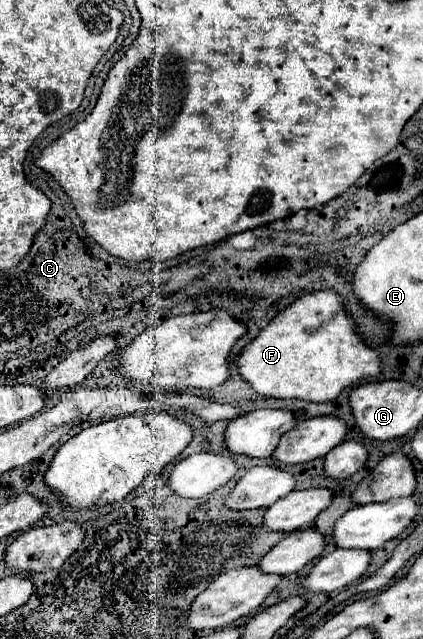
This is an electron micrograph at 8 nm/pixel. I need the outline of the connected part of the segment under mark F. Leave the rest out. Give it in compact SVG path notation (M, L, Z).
M311 292L297 298L289 308L281 310L255 340L251 340L237 356L235 366L239 376L265 398L297 398L305 402L333 402L347 386L359 384L363 378L377 376L381 370L379 356L369 350L355 334L353 322L343 310L343 302L335 292Z

